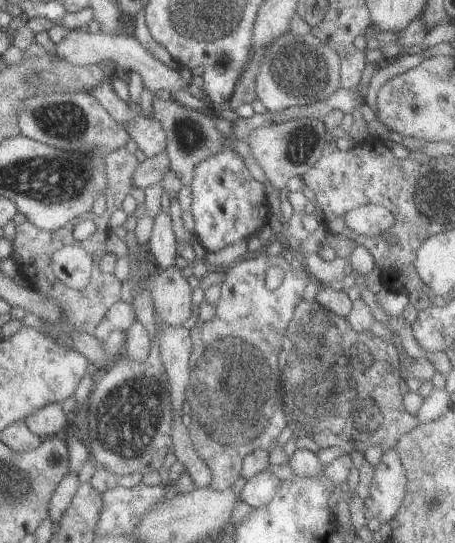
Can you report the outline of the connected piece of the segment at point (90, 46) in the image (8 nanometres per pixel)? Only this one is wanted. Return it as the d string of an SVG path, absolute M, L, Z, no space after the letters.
M76 28L55 45L55 54L73 66L88 64L101 65L103 61L114 61L118 72L123 76L130 71L140 75L143 87L154 93L155 91L168 91L172 96L175 91L183 89L187 91L187 84L180 77L178 70L166 67L161 61L154 59L135 36L129 36L127 32L120 31L116 34L105 34L100 31L91 33L86 28Z

